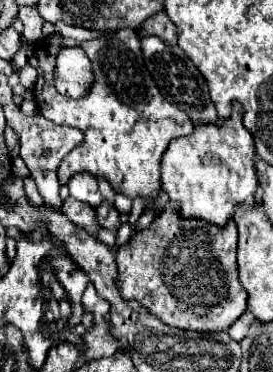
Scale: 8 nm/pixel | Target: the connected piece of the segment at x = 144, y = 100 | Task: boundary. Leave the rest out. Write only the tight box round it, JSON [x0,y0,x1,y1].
[34,27,194,201]

